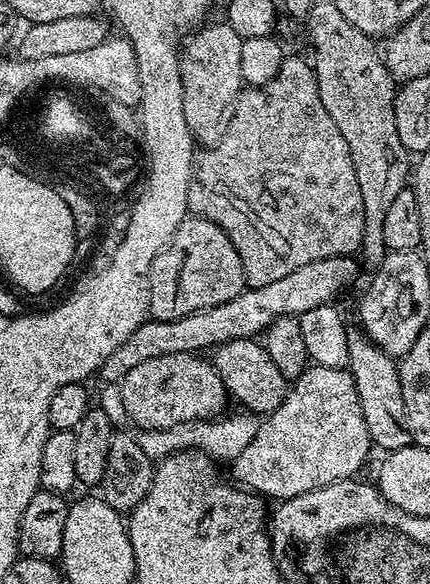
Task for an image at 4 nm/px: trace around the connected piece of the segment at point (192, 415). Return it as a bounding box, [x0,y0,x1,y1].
[119,353,229,431]

